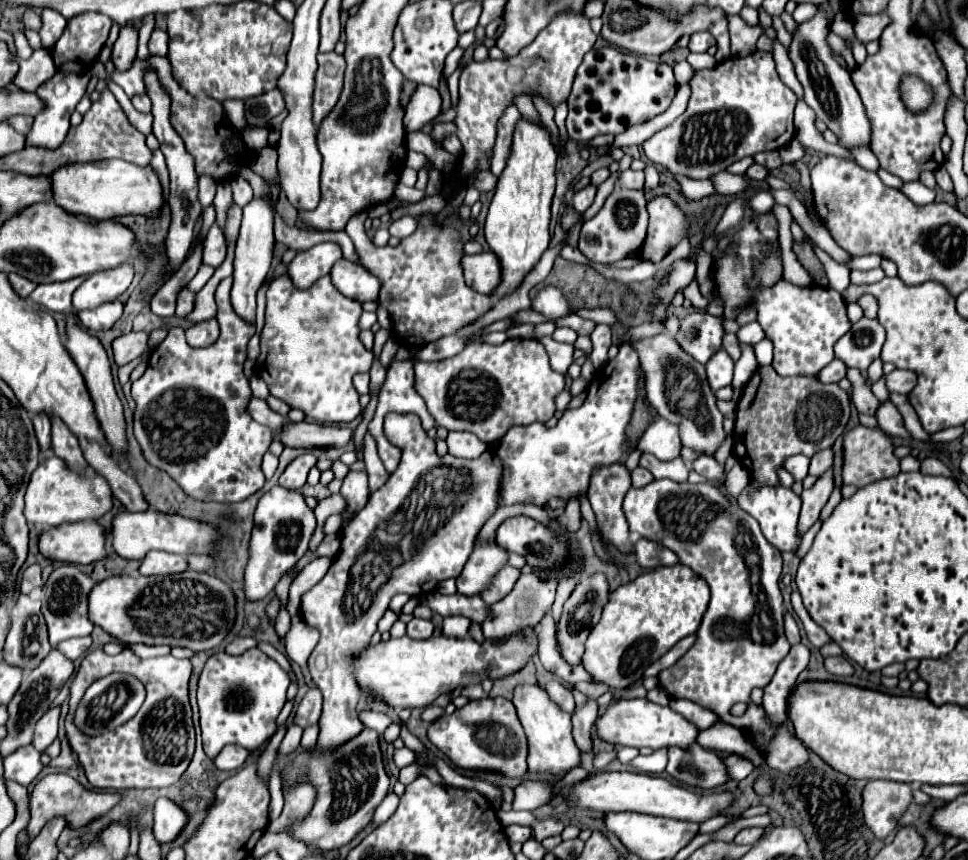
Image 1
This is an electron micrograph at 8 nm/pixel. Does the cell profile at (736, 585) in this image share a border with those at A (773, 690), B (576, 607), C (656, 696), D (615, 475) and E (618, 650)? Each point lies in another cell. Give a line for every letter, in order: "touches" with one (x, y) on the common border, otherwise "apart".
A: touches (777, 667)
B: apart
C: touches (665, 691)
D: touches (623, 511)
E: touches (704, 583)

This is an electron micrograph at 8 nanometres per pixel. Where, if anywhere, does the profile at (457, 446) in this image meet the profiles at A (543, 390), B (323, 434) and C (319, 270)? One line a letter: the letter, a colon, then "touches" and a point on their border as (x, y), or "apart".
A: touches (471, 433)
B: apart
C: apart

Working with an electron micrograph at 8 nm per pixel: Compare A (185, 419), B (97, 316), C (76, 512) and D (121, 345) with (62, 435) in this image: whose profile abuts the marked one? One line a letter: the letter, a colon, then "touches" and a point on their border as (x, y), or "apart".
A: apart
B: apart
C: touches (62, 458)
D: apart

